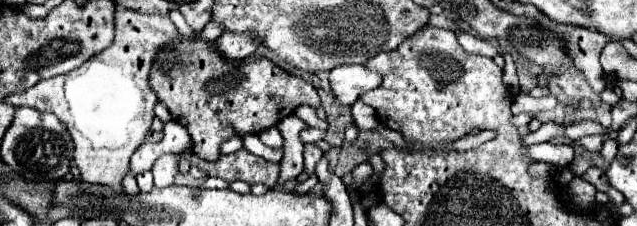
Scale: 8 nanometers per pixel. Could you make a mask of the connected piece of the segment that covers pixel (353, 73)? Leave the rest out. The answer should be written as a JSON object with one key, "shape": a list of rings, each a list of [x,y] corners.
{"shape":[[[341,65],[331,69],[329,83],[341,105],[353,105],[361,93],[381,85],[381,73],[369,71],[365,65]]]}

